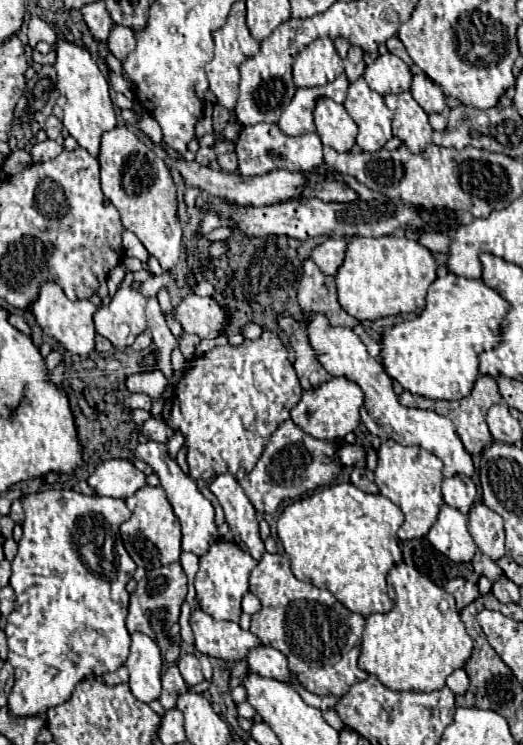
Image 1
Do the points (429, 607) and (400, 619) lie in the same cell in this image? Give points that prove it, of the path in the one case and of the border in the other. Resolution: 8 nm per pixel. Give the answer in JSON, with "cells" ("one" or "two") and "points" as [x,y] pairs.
{"cells":"one","points":[[413,612]]}

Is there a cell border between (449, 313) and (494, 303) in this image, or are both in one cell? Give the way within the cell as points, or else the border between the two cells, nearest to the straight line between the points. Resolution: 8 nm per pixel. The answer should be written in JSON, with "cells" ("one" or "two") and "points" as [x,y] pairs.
{"cells":"one","points":[[463,316]]}

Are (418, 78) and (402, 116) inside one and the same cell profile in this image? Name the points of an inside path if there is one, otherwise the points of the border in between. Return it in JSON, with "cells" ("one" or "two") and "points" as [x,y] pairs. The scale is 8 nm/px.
{"cells":"two","points":[[410,90],[413,99],[415,99],[415,101],[419,103],[419,105],[425,110],[425,113],[427,113],[428,116]]}

